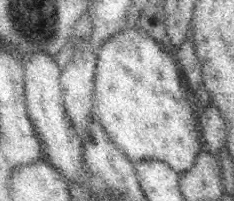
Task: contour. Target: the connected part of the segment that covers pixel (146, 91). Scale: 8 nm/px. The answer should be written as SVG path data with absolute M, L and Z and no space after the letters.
M125 27L102 45L97 58L93 108L106 135L133 165L140 161L161 161L180 176L194 167L199 153L204 151L198 119L182 85L174 55L166 53L152 37L140 33L138 27Z

